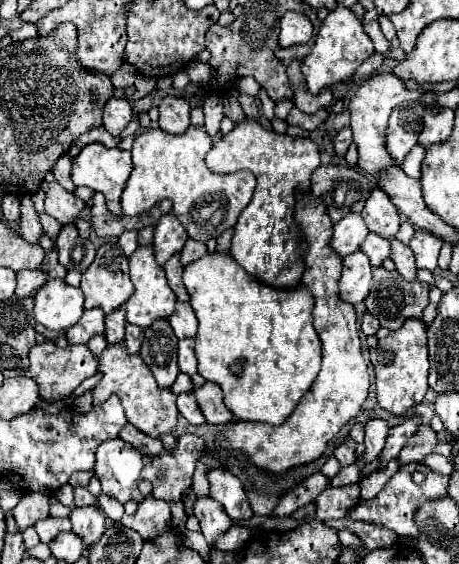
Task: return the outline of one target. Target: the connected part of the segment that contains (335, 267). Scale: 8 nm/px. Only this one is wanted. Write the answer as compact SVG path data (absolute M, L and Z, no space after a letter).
M311 190L299 192L297 198L297 224L307 236L307 258L305 272L301 282L315 296L313 324L323 342L323 364L313 386L303 394L291 416L281 426L271 426L263 422L237 422L229 430L219 434L219 446L229 450L243 450L253 464L263 470L281 474L293 466L307 464L317 460L327 442L331 442L337 432L357 416L361 410L367 390L369 390L369 374L367 364L361 350L361 338L357 332L357 314L355 306L341 302L337 296L339 278L341 278L341 256L329 250L329 240L333 238L333 220L329 218L321 200L317 200Z

